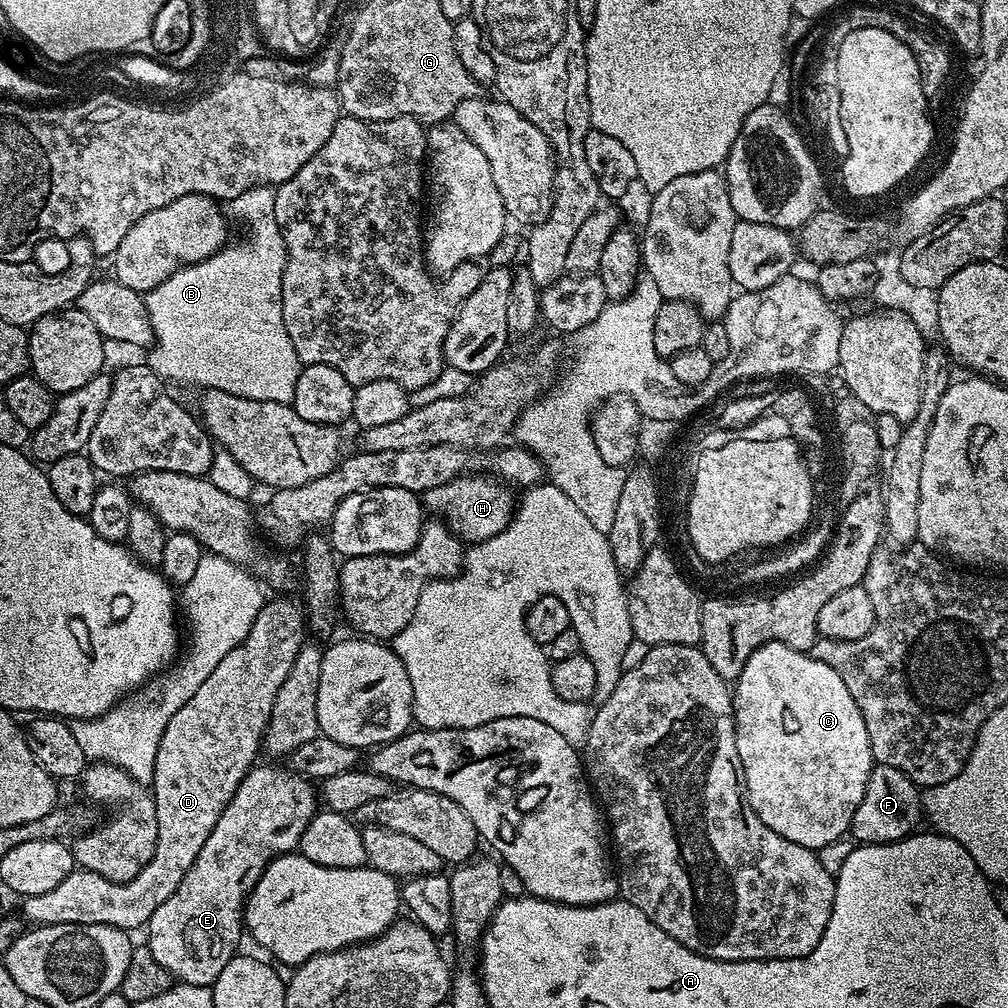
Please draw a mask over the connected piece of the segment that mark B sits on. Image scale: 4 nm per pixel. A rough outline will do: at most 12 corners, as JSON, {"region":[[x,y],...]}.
{"region":[[275,191],[144,296],[165,382],[291,404]]}

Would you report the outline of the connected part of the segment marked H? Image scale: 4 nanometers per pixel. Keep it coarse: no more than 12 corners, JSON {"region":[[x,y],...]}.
{"region":[[492,474],[422,494],[464,542],[494,538],[514,515],[513,489]]}

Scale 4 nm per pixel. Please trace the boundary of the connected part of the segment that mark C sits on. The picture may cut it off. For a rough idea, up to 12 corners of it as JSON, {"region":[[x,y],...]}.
{"region":[[775,640],[732,710],[746,803],[798,846],[874,767],[846,682]]}

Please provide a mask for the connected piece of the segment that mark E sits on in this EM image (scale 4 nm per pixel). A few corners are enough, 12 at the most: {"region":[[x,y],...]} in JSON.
{"region":[[254,766],[146,946],[207,988],[244,905],[318,811],[313,781]]}

